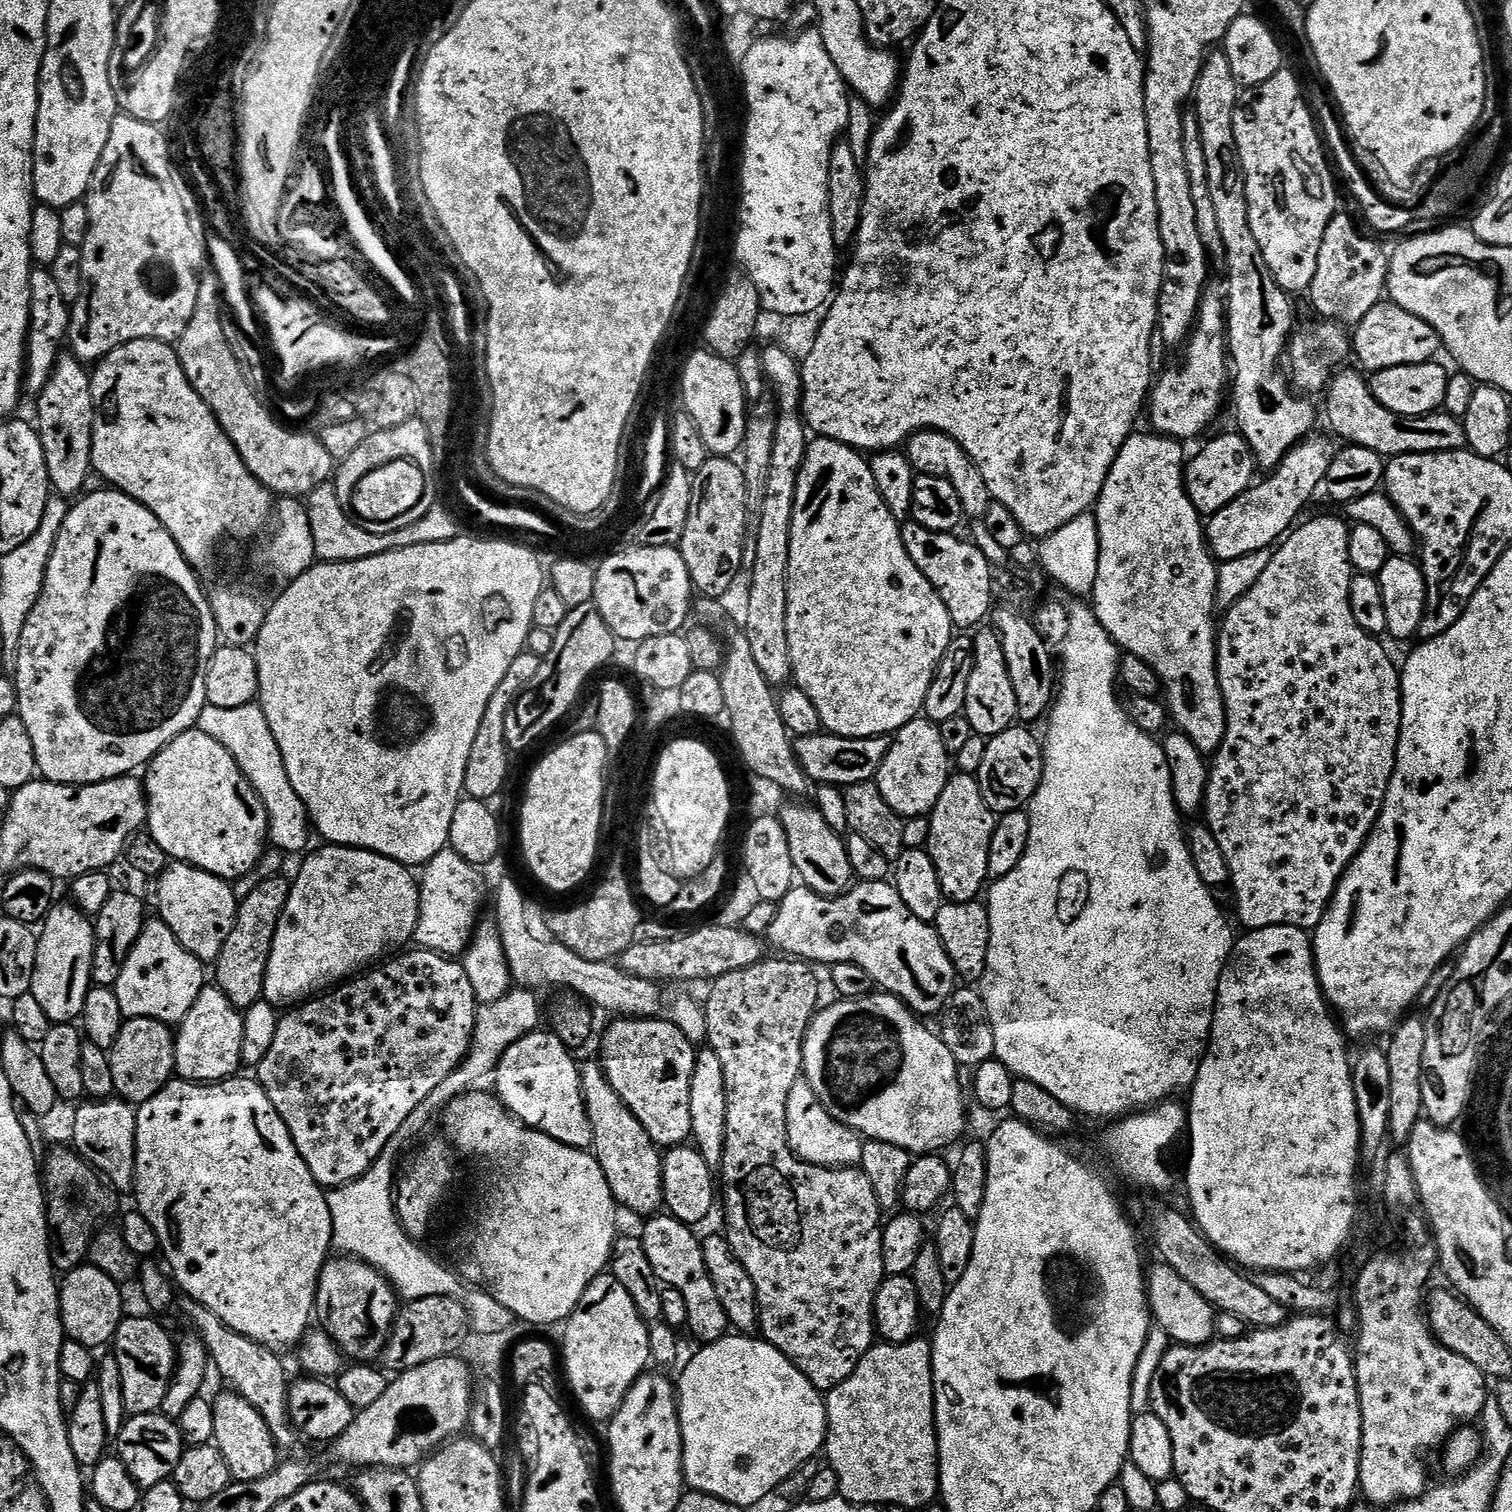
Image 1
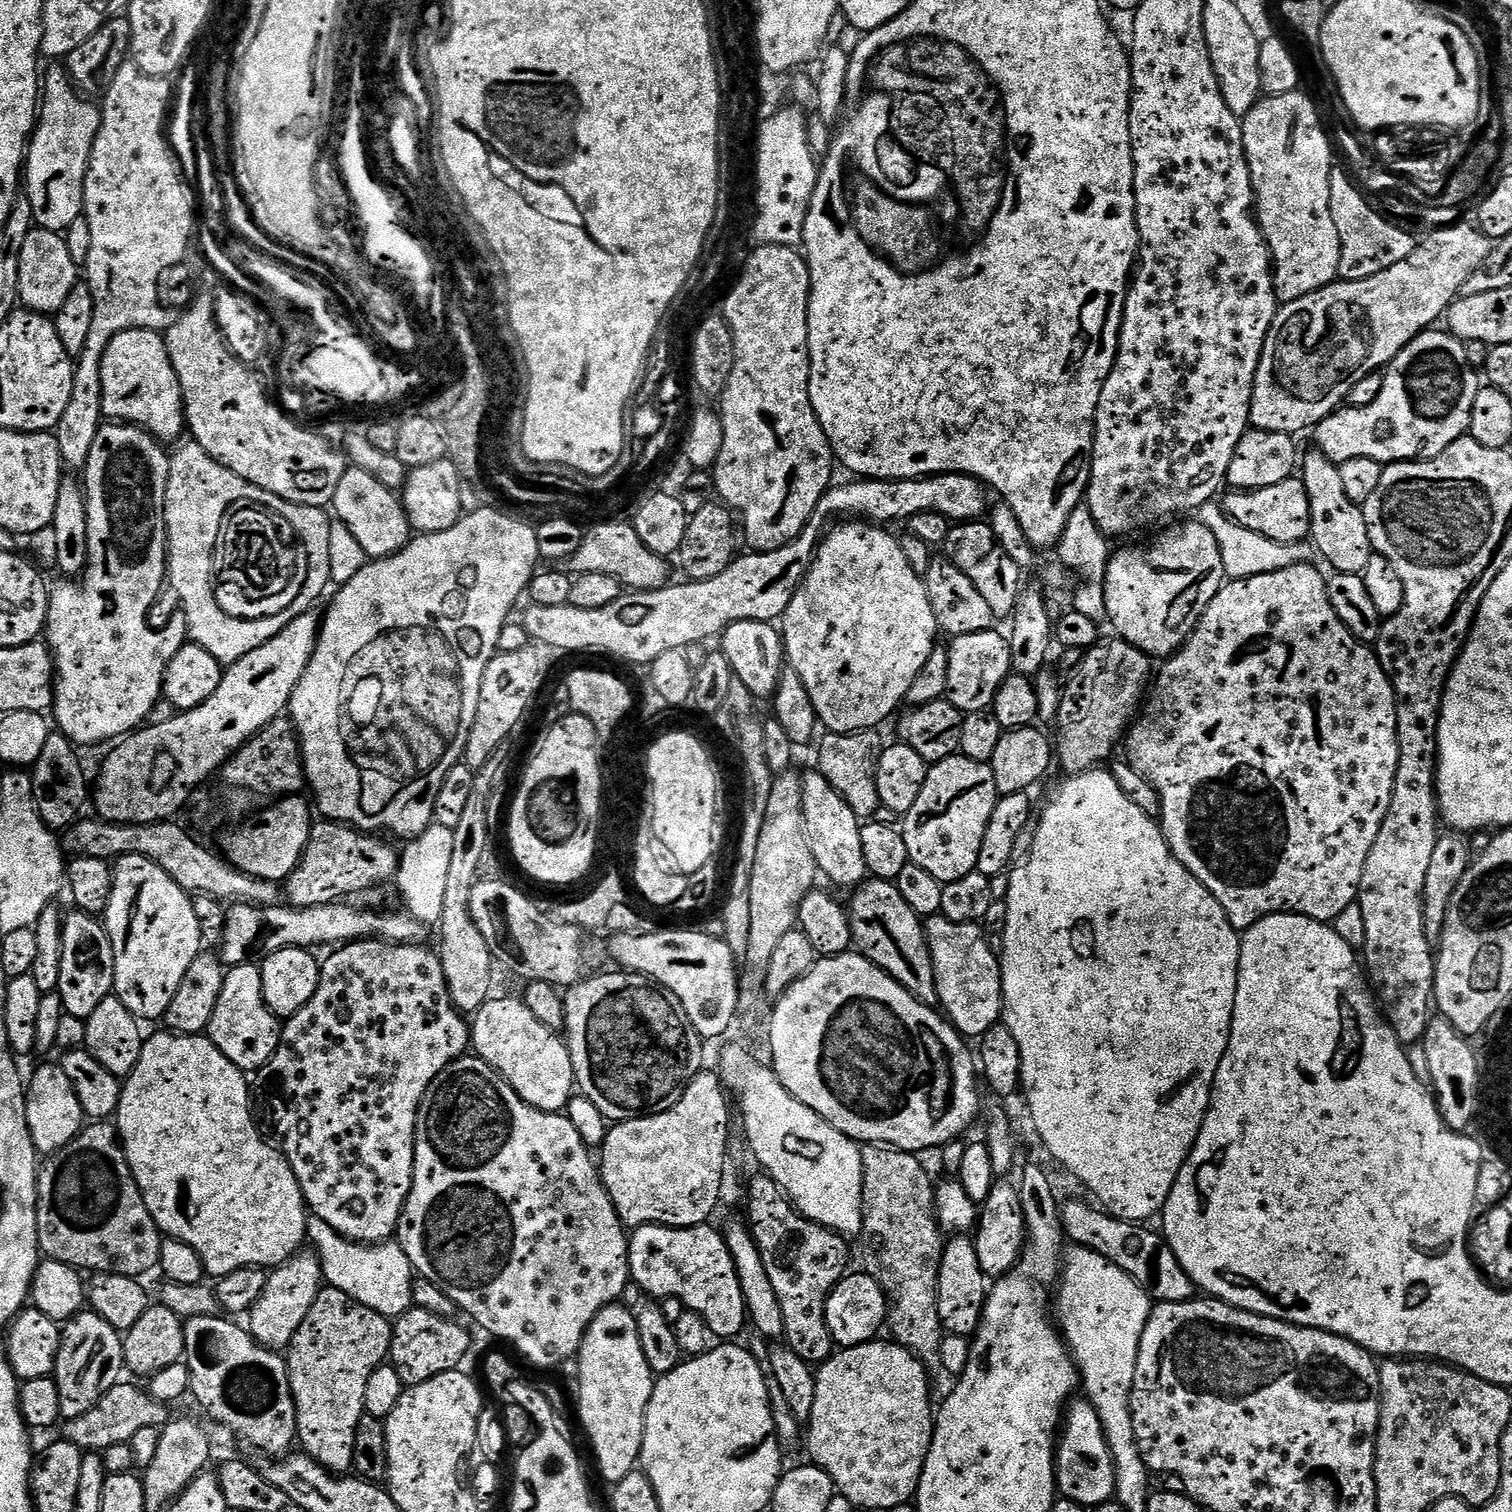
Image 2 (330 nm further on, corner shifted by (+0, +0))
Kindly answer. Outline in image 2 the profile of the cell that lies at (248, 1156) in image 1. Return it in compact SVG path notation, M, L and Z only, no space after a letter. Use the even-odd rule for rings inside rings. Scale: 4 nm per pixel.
M161 1030L161 1032L154 1033L153 1036L149 1035L142 1046L138 1066L134 1066L134 1070L123 1081L120 1089L120 1105L116 1111L114 1123L120 1134L120 1142L124 1145L124 1153L128 1159L130 1170L138 1182L138 1190L142 1190L142 1198L146 1202L154 1222L160 1227L161 1233L165 1237L186 1242L186 1246L194 1249L202 1258L205 1273L212 1278L219 1278L243 1268L265 1270L279 1268L291 1256L301 1251L306 1244L310 1213L308 1205L304 1202L302 1190L298 1186L298 1178L279 1147L272 1142L267 1144L260 1137L252 1112L254 1113L254 1108L250 1103L249 1077L241 1072L238 1066L234 1066L234 1062L230 1062L230 1058L226 1058L226 1054L222 1054L222 1050L218 1050L218 1046L214 1046L214 1042L204 1034L181 1036L175 1032Z

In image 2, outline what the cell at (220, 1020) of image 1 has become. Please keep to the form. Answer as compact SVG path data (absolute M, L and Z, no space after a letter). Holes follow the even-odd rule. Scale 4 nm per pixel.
M255 963L237 964L229 967L224 974L222 994L218 994L218 1006L214 1006L214 1018L210 1018L208 1039L238 1066L245 1074L255 1073L276 1052L280 1044L282 1024L268 1009L262 998L262 974Z

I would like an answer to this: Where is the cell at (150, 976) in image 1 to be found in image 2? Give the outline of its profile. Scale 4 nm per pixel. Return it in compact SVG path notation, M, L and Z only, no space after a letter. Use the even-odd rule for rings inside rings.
M138 854L123 856L115 861L112 870L112 893L108 909L102 913L102 923L108 929L114 950L114 994L137 1020L159 1021L166 1014L170 1002L174 1002L174 994L178 994L178 986L182 986L182 978L186 978L190 962L194 962L202 951L192 896L184 892L182 886L178 886L178 882L162 870L162 866L150 862L150 858L142 858Z

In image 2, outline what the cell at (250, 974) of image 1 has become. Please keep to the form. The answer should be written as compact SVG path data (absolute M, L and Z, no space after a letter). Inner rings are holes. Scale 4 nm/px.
M317 819L298 866L283 881L282 892L287 903L294 908L335 904L345 898L356 898L352 896L368 892L387 880L389 883L397 873L401 853L387 842L379 835L361 832L347 824L337 824L335 820Z

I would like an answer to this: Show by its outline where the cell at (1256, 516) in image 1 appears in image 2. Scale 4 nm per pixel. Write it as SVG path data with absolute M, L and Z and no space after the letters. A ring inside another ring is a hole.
M1447 330L1420 332L1392 359L1384 372L1382 390L1378 398L1365 408L1341 407L1331 412L1314 429L1315 447L1327 460L1339 466L1350 458L1370 458L1385 466L1405 460L1433 460L1446 446L1467 433L1470 426L1470 410L1474 410L1474 398L1482 387L1482 376L1470 366L1466 358L1467 343Z

